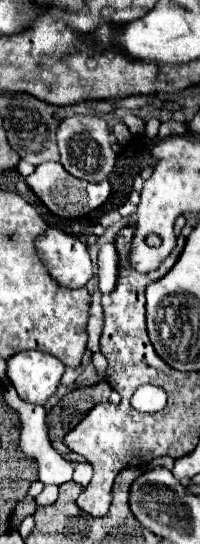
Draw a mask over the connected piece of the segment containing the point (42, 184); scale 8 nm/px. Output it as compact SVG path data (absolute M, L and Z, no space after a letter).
M44 162L44 164L40 164L26 178L26 182L34 190L34 194L48 206L50 212L54 212L56 216L68 220L76 220L78 216L84 216L84 214L96 210L110 196L110 184L108 184L108 180L102 180L102 182L86 182L86 180L74 178L74 176L70 176L64 170L64 166L60 162Z

